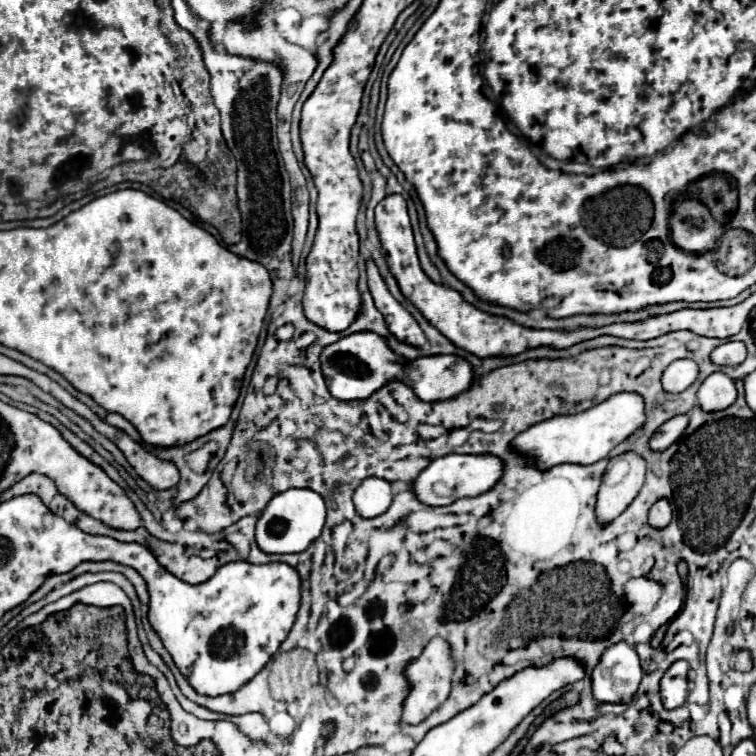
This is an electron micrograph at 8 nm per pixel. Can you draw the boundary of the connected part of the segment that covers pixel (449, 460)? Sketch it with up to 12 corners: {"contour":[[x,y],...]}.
{"contour":[[447,454],[413,484],[427,506],[481,496],[503,476],[495,454]]}

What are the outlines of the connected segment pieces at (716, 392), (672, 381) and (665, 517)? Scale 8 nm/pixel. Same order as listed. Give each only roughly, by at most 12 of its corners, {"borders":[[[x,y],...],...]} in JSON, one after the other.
{"borders":[[[711,374],[697,392],[705,412],[725,410],[737,398],[735,382]],[[683,358],[667,366],[667,392],[683,392],[697,380],[697,364]],[[659,500],[649,510],[649,524],[665,528],[671,522],[671,506]]]}

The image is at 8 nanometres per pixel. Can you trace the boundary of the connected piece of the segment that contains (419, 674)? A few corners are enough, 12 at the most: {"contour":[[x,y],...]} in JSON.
{"contour":[[433,638],[407,666],[403,722],[419,724],[451,692],[449,646]]}

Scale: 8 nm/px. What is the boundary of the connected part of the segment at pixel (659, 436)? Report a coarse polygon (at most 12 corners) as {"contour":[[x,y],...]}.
{"contour":[[677,418],[667,420],[651,438],[649,448],[663,452],[673,444]]}

